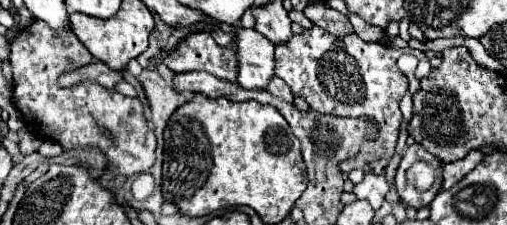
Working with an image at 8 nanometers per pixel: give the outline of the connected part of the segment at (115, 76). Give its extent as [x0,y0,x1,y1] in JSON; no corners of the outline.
[57,62,123,90]

